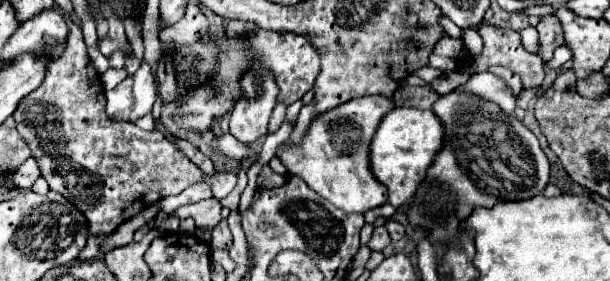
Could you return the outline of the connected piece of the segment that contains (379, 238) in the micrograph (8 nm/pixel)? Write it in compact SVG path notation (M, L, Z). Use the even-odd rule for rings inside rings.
M384 226L374 228L372 240L368 242L370 250L384 250L388 244L390 244L390 234L386 234L386 228L384 228Z

